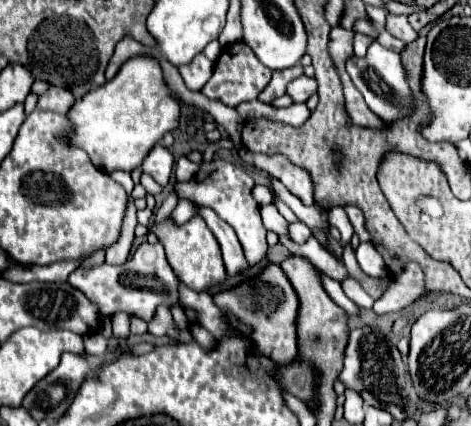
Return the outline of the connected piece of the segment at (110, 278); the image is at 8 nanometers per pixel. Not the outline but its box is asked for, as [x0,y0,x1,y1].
[69,243,181,321]

